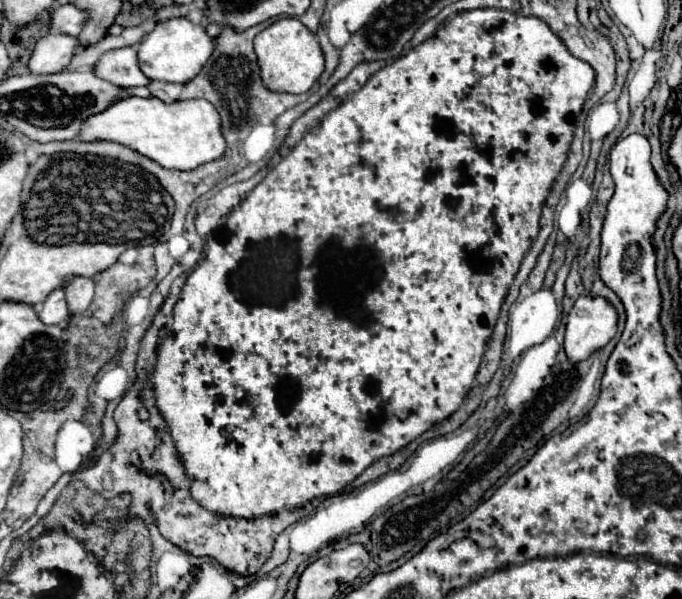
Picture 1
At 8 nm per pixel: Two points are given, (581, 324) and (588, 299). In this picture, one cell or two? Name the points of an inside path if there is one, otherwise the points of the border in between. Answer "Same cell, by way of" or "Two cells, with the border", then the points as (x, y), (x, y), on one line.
Same cell, by way of (594, 316)

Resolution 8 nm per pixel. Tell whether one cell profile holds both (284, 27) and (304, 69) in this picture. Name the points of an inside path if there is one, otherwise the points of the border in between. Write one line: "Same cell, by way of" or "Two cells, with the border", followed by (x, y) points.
Same cell, by way of (298, 48)

